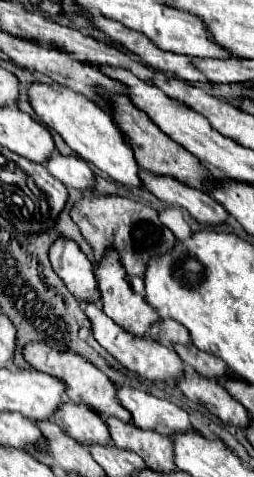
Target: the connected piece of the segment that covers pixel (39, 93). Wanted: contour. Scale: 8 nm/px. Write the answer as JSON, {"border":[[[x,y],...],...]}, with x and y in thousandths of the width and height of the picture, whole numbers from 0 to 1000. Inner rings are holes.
{"border":[[[154,168],[114,180],[106,201],[114,201],[114,218],[138,231],[138,239],[154,243],[154,252],[177,264],[209,268],[311,331],[374,344],[390,356],[421,361],[445,377],[461,377],[476,386],[555,390],[555,377],[539,369],[547,348],[531,340],[524,314],[484,294],[484,285],[469,285],[469,268],[453,264],[453,256],[437,252],[421,231],[406,231],[350,205],[335,205],[272,184],[217,189],[185,172],[154,172]]]}

